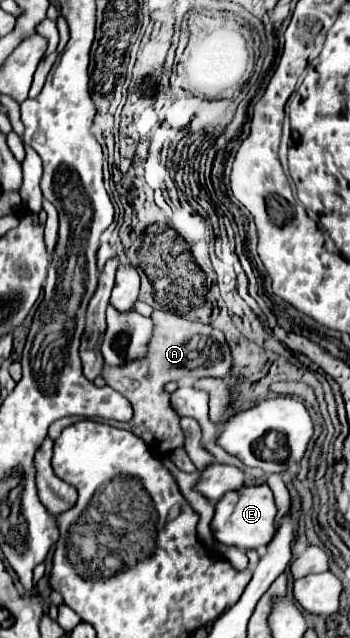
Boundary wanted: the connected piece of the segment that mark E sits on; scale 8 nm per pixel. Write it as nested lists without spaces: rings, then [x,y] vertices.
[[[267,484],[243,486],[241,490],[227,492],[223,500],[215,504],[211,530],[213,530],[213,536],[225,546],[237,546],[241,550],[259,548],[259,546],[267,546],[273,538],[275,514],[277,514],[277,508],[275,508],[273,492],[269,490]]]

